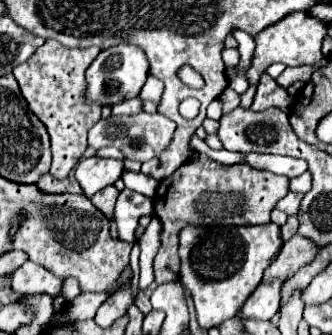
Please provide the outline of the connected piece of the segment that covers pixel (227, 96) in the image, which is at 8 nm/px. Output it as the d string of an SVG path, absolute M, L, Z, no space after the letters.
M226 88L226 90L222 92L220 100L224 102L224 114L230 114L230 112L232 112L232 110L236 110L236 108L238 108L238 104L240 104L240 96L238 96L232 88Z

